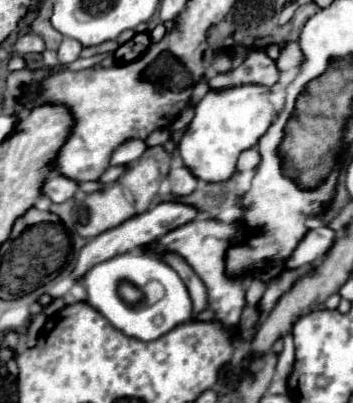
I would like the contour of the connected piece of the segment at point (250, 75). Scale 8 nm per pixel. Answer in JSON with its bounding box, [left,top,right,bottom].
[209,49,281,89]

